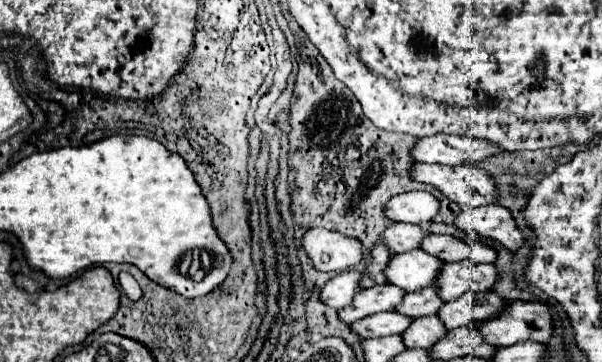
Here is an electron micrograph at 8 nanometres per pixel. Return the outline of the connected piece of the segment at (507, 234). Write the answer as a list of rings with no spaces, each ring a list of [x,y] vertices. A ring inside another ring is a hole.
[[[487,204],[479,208],[467,206],[457,216],[455,226],[471,234],[473,240],[479,240],[479,236],[483,236],[487,240],[501,242],[509,250],[519,250],[527,242],[527,236],[515,224],[511,210],[499,204]]]

